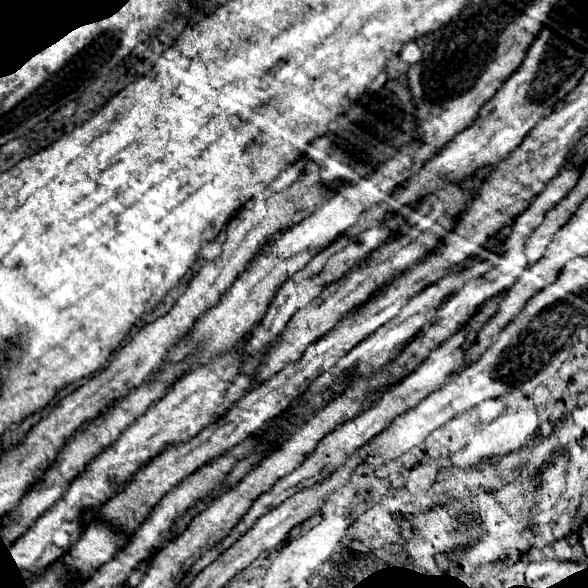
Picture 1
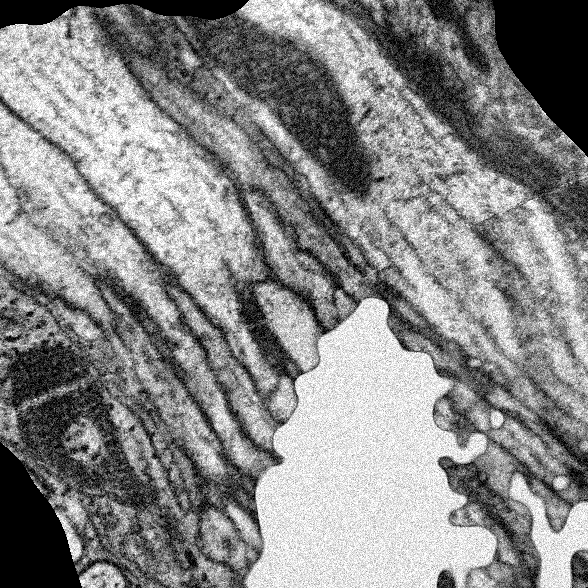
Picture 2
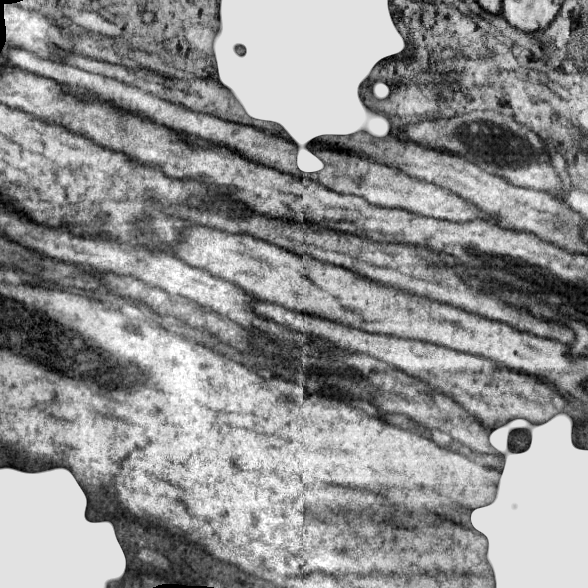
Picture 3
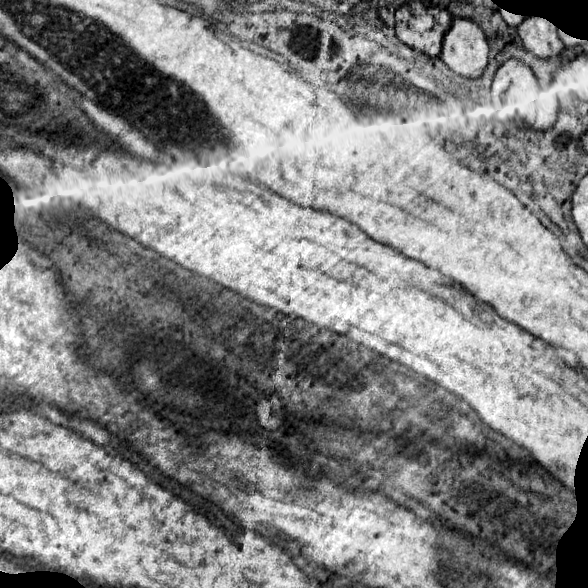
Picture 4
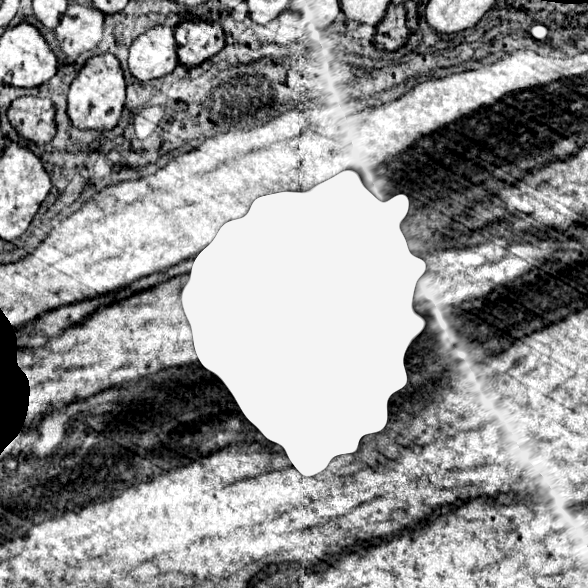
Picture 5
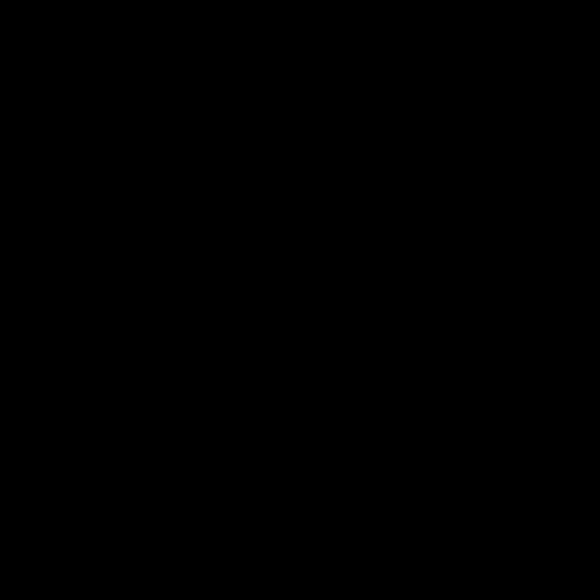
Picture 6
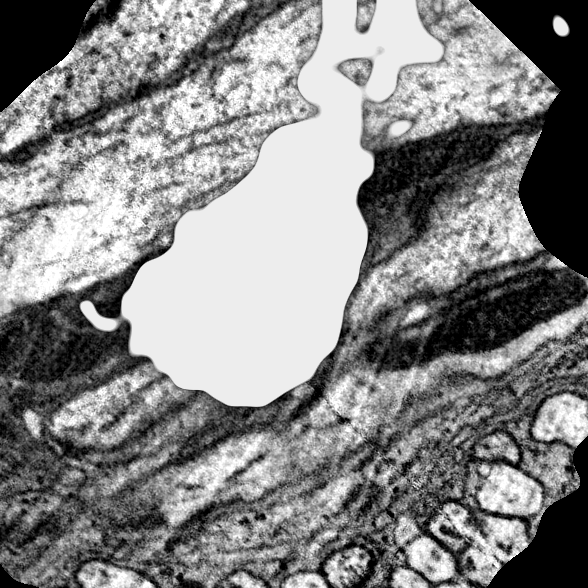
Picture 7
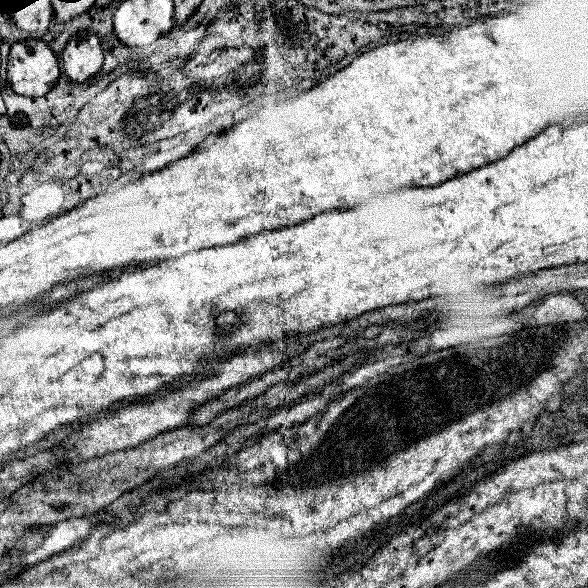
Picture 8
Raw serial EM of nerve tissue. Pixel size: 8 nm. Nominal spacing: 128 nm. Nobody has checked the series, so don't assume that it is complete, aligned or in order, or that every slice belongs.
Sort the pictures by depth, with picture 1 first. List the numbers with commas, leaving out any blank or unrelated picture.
1, 3, 2, 8, 4, 5, 7

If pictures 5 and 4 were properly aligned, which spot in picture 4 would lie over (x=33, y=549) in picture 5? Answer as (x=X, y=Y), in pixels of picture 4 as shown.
(x=513, y=567)

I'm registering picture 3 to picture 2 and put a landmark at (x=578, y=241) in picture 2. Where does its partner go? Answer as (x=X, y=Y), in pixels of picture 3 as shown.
(x=358, y=566)

